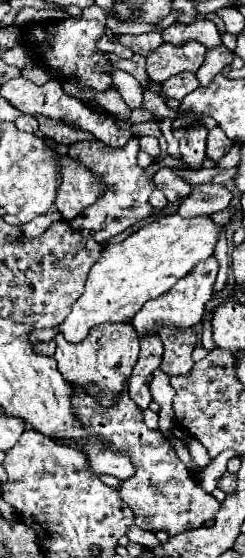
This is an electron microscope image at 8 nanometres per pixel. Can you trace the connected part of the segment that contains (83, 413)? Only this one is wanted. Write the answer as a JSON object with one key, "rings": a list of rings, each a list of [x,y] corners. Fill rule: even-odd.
{"rings":[[[71,385],[71,389],[73,413],[79,419],[79,423],[83,423],[81,429],[93,439],[109,443],[113,451],[117,449],[119,453],[125,453],[137,469],[135,475],[121,481],[119,487],[119,497],[129,509],[133,509],[137,527],[147,531],[167,531],[173,537],[183,531],[197,529],[207,521],[215,519],[215,515],[221,509],[221,503],[199,487],[197,479],[177,459],[169,441],[159,431],[147,429],[147,425],[143,423],[141,409],[133,405],[127,387],[117,395],[119,401],[115,401],[111,407],[103,407],[99,399],[89,395],[81,385]]]}

